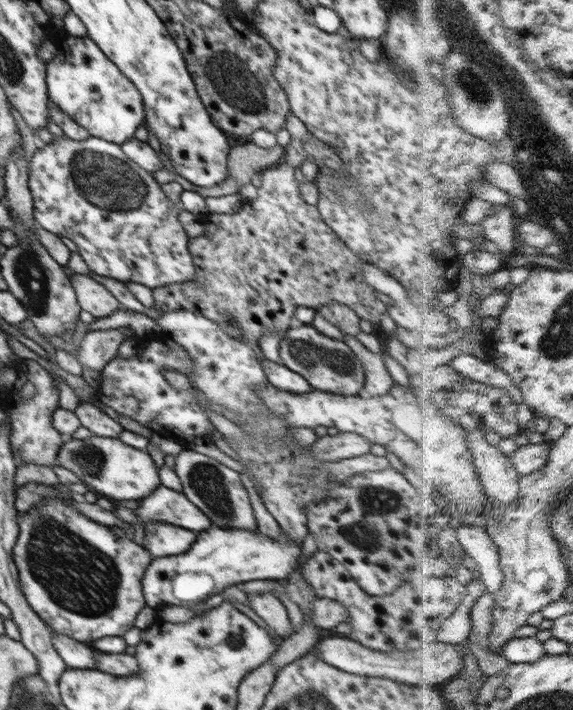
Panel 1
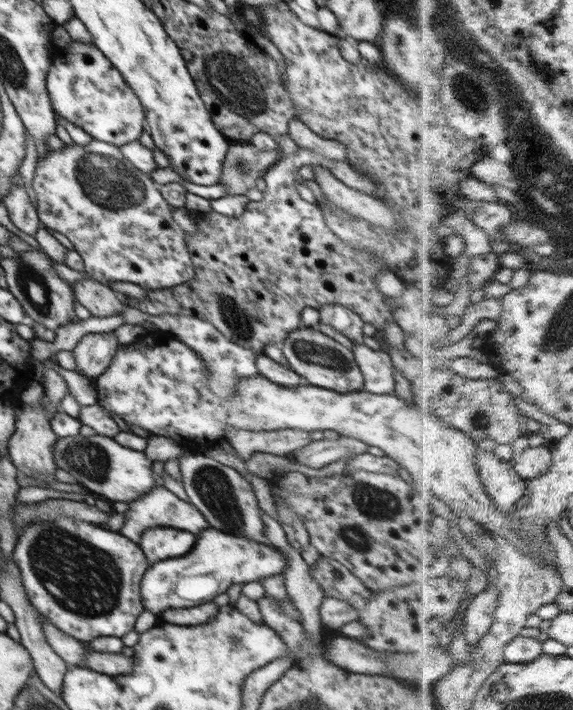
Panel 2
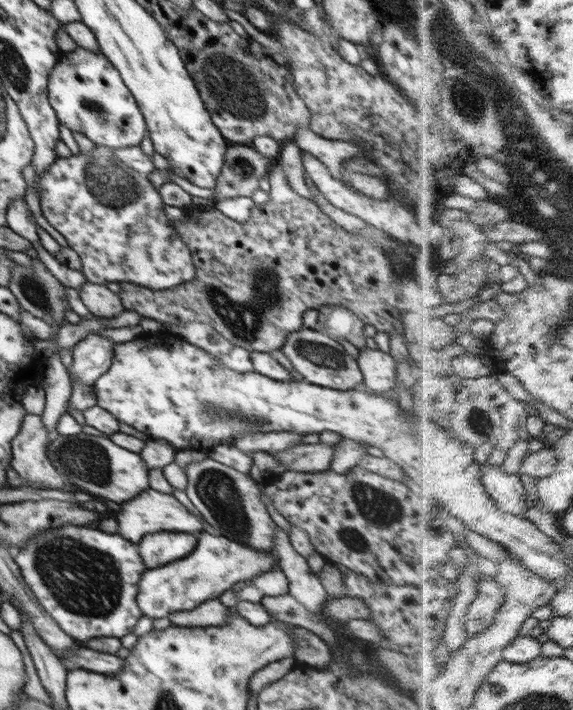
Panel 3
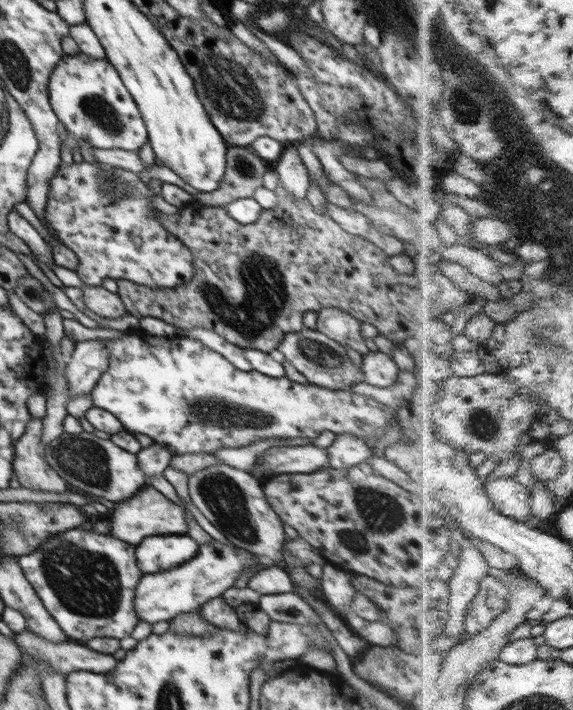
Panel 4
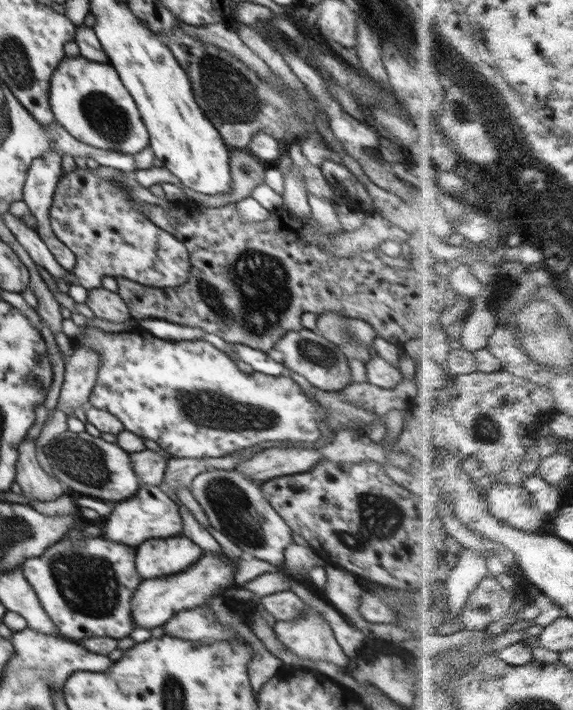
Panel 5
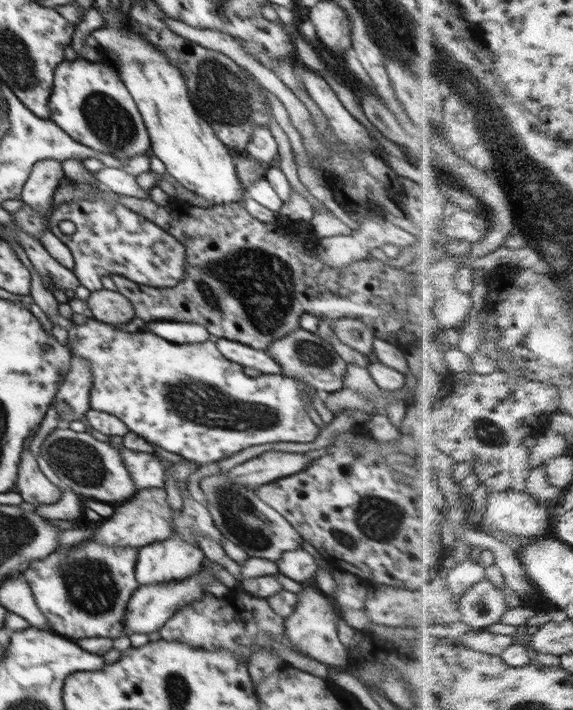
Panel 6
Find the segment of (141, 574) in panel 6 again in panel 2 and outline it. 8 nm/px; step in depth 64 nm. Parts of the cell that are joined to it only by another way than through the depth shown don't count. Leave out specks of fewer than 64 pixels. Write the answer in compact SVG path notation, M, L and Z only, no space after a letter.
M150 528L138 544L150 565L186 555L194 547L197 534L174 528Z

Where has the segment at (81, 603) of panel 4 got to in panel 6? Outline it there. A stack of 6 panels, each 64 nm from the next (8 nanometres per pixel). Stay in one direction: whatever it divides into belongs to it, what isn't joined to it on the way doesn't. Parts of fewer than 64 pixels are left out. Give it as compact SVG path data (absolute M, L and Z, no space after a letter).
M84 542L82 546L76 546L74 550L58 547L47 558L30 562L27 570L20 575L30 585L34 600L38 609L42 611L44 618L56 630L61 637L68 638L110 638L112 640L126 636L124 630L124 616L126 606L132 592L138 589L139 584L135 577L135 567L139 549L131 547L114 548L104 546L98 542Z

